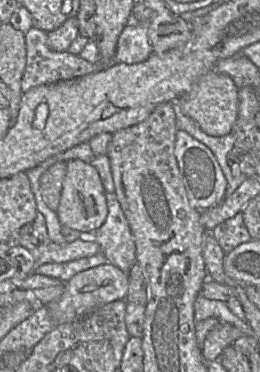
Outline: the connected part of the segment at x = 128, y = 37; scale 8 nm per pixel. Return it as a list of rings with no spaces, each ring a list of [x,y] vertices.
[[[147,24],[126,25],[120,34],[113,63],[141,63],[152,53]]]

